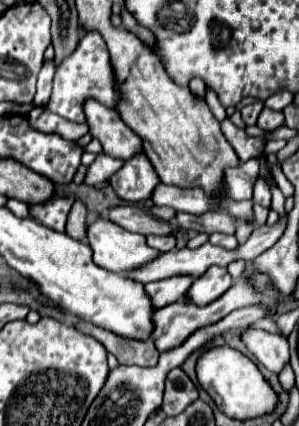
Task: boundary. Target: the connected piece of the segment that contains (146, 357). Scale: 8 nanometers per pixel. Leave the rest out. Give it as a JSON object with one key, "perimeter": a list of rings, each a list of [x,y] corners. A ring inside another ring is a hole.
{"perimeter":[[[94,327],[90,331],[108,353],[112,353],[120,363],[124,365],[142,365],[142,367],[154,367],[158,363],[158,351],[152,341],[134,341],[134,339],[122,339],[110,331]]]}

